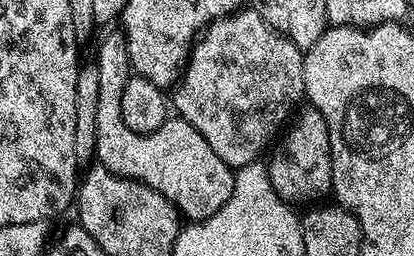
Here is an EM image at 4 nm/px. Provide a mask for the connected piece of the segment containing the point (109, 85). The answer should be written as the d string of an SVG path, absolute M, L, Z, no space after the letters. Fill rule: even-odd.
M122 33L107 34L99 51L95 54L93 65L98 77L98 107L95 155L98 165L109 168L109 172L119 175L121 178L132 178L135 182L143 182L149 188L153 188L161 196L165 196L170 202L174 202L175 209L188 223L204 222L209 216L213 216L233 196L233 180L235 170L209 148L205 136L197 132L185 119L171 116L157 132L138 134L129 128L125 128L125 120L121 120L121 92L125 92L125 84L132 77L131 61L129 60L129 48Z

